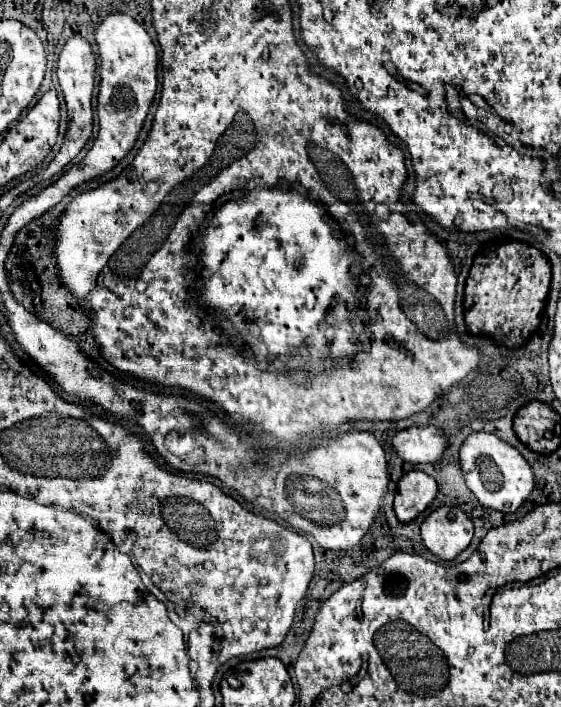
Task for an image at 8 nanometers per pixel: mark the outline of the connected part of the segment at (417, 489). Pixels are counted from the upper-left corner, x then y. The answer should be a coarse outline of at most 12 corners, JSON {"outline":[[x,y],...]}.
{"outline":[[420,471],[400,477],[394,513],[416,519],[436,497],[436,481]]}

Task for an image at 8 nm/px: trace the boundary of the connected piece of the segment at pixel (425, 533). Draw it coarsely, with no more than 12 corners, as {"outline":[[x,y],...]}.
{"outline":[[460,507],[424,517],[424,545],[450,561],[470,545],[474,525]]}

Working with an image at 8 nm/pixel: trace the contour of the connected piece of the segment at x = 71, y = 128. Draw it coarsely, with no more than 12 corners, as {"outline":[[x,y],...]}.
{"outline":[[74,35],[58,55],[68,131],[42,173],[12,191],[58,175],[92,137],[96,55]]}

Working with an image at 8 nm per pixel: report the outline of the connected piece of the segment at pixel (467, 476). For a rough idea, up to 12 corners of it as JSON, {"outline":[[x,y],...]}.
{"outline":[[486,431],[458,459],[488,509],[514,513],[534,489],[528,461]]}

